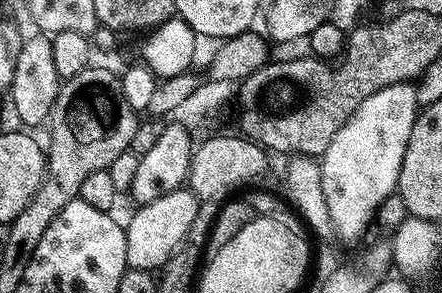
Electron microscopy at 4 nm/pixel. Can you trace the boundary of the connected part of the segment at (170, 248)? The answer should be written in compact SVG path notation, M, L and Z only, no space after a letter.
M181 187L162 195L162 199L154 199L150 203L139 206L129 221L126 221L126 259L130 269L163 270L164 264L172 258L176 248L184 242L186 231L190 231L190 223L194 223L194 215L198 215L200 202L187 188Z

